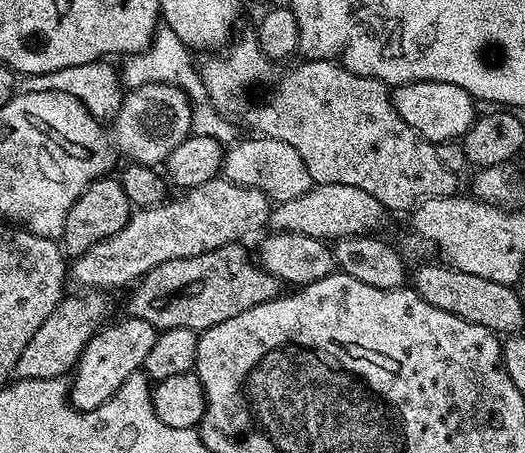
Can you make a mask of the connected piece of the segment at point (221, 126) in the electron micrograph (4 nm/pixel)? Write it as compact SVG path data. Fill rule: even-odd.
M164 25L155 30L150 46L146 50L125 58L123 62L125 65L121 68L120 76L122 81L132 89L150 83L166 83L181 88L189 96L191 104L194 106L193 134L211 136L223 145L238 142L243 136L243 128L229 116L219 114L215 106L210 103L201 72L195 64L192 65L190 55L192 56L191 48L183 45L180 37L177 37L170 27Z

